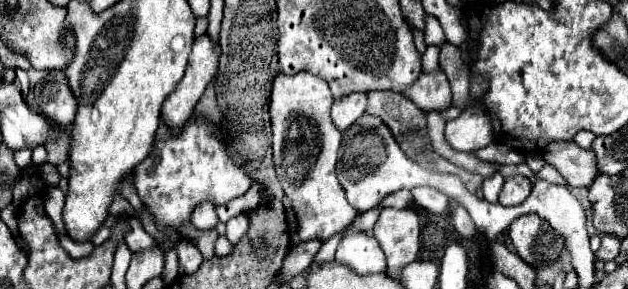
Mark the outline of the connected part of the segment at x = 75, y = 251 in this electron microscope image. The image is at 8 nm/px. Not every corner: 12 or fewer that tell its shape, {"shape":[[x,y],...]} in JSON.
{"shape":[[56,229],[63,248],[72,258],[89,256],[94,250],[91,242],[78,243]]}

